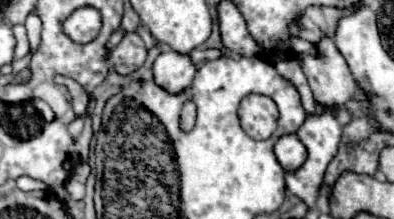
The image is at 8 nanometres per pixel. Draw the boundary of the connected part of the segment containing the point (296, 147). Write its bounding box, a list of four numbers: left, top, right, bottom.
[275,136,307,172]

